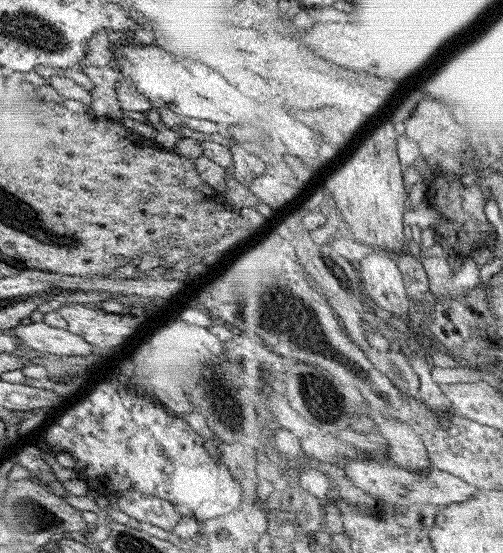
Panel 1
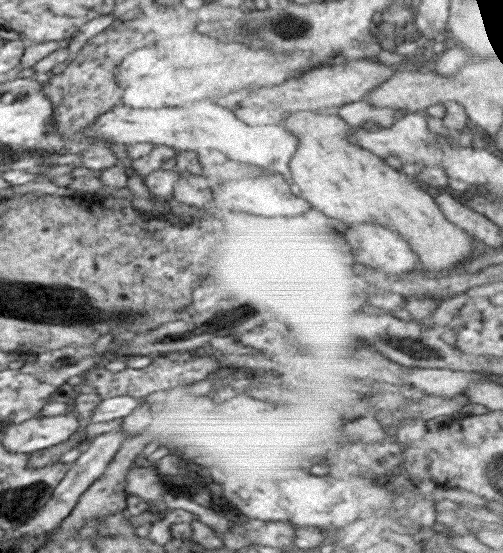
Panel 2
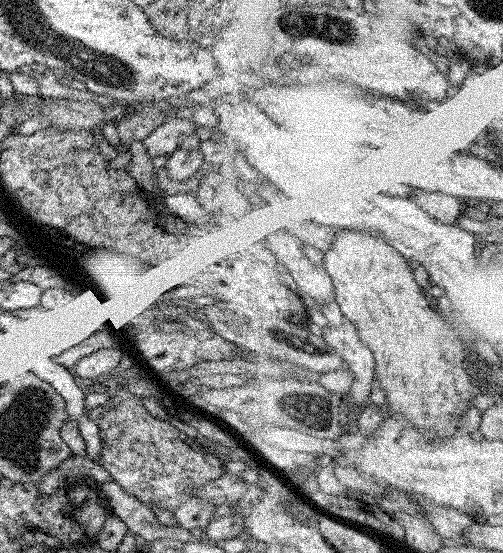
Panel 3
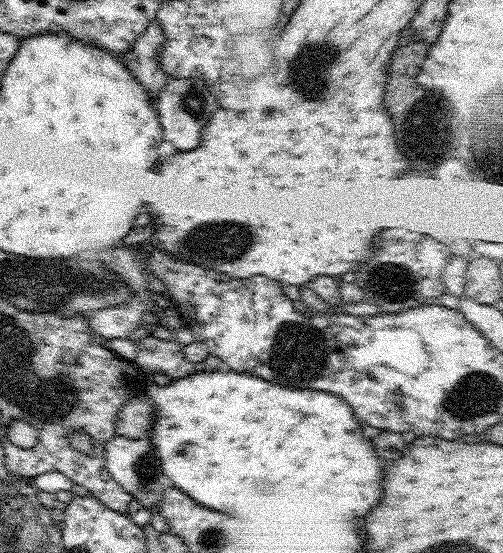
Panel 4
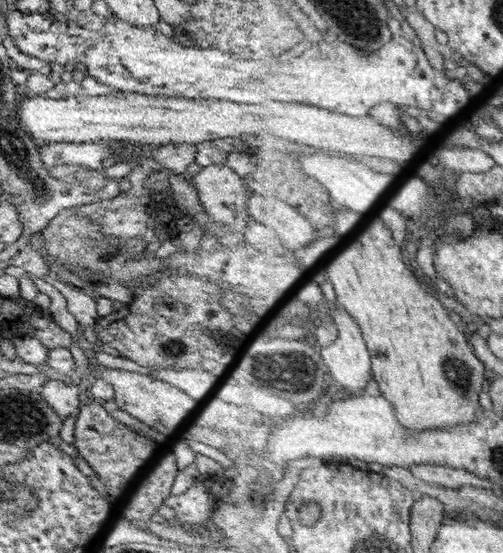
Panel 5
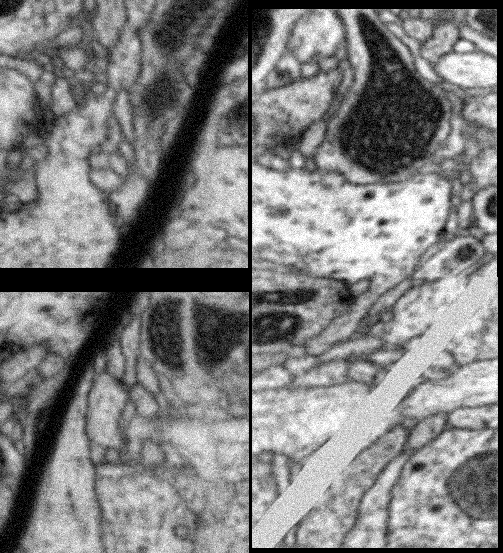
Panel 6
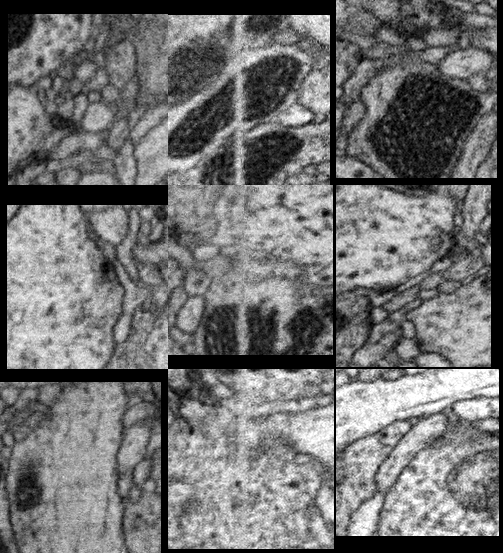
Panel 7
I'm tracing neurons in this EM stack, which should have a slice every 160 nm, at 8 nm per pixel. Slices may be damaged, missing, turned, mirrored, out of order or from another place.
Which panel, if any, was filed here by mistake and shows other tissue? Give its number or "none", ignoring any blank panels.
4

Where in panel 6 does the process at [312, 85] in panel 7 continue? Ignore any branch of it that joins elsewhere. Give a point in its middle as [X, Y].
[318, 35]

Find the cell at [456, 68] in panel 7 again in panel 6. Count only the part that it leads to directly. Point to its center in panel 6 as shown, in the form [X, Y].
[478, 70]

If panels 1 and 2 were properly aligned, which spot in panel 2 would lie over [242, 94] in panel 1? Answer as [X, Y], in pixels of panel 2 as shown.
[151, 107]

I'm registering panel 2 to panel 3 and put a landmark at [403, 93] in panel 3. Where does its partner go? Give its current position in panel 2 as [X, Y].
[329, 57]

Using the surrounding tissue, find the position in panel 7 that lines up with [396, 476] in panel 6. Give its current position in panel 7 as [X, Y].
[401, 461]

